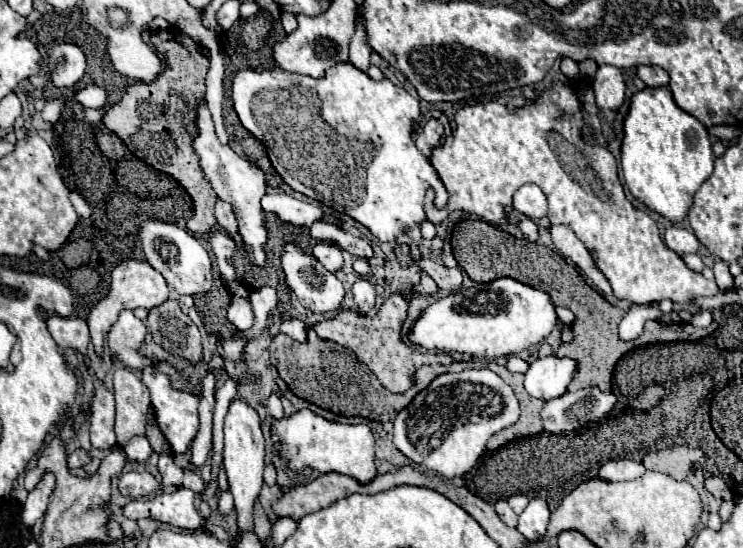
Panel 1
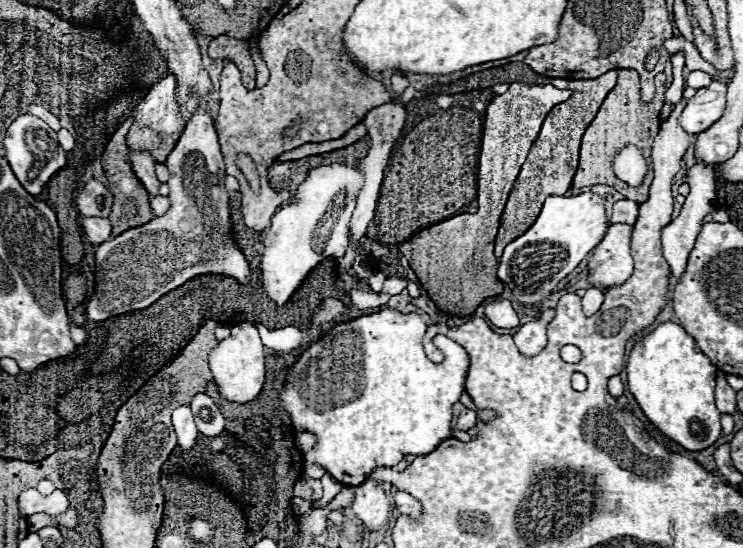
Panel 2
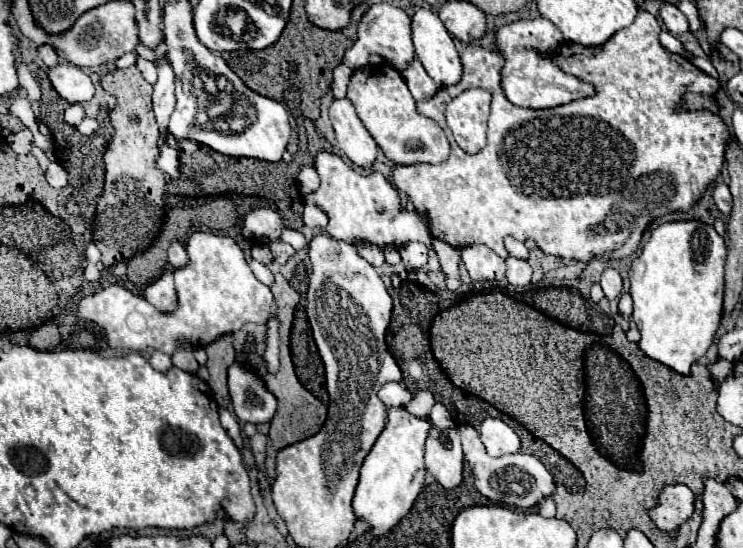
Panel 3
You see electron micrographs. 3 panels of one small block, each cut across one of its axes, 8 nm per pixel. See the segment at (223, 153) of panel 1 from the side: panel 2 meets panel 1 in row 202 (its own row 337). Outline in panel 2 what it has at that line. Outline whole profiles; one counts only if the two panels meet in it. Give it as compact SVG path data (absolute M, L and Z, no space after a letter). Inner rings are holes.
M235 324L231 327L230 338L222 340L210 354L210 370L214 374L214 382L218 392L238 404L252 402L264 386L266 370L264 370L264 344L260 342L258 332L254 332L252 324Z

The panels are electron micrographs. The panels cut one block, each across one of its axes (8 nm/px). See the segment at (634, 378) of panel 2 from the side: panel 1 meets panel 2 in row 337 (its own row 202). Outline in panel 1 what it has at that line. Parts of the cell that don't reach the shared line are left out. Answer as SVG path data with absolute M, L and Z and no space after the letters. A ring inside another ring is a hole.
M668 86L644 88L632 94L624 118L622 172L630 192L652 212L672 222L686 218L692 196L712 174L712 144L704 124L684 112L672 98Z

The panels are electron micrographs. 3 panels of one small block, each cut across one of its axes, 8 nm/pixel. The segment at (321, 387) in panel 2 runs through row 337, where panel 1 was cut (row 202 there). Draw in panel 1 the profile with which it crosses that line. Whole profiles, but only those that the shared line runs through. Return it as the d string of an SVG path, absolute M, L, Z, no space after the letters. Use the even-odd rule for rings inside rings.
M334 64L326 70L322 80L290 74L280 66L262 72L240 70L232 80L230 96L242 126L266 146L272 166L290 188L352 216L370 228L380 242L396 242L402 230L426 220L426 188L434 188L438 192L440 206L448 200L436 170L420 154L412 140L412 122L420 114L418 100L404 88L394 86L388 78L376 82L352 64Z

